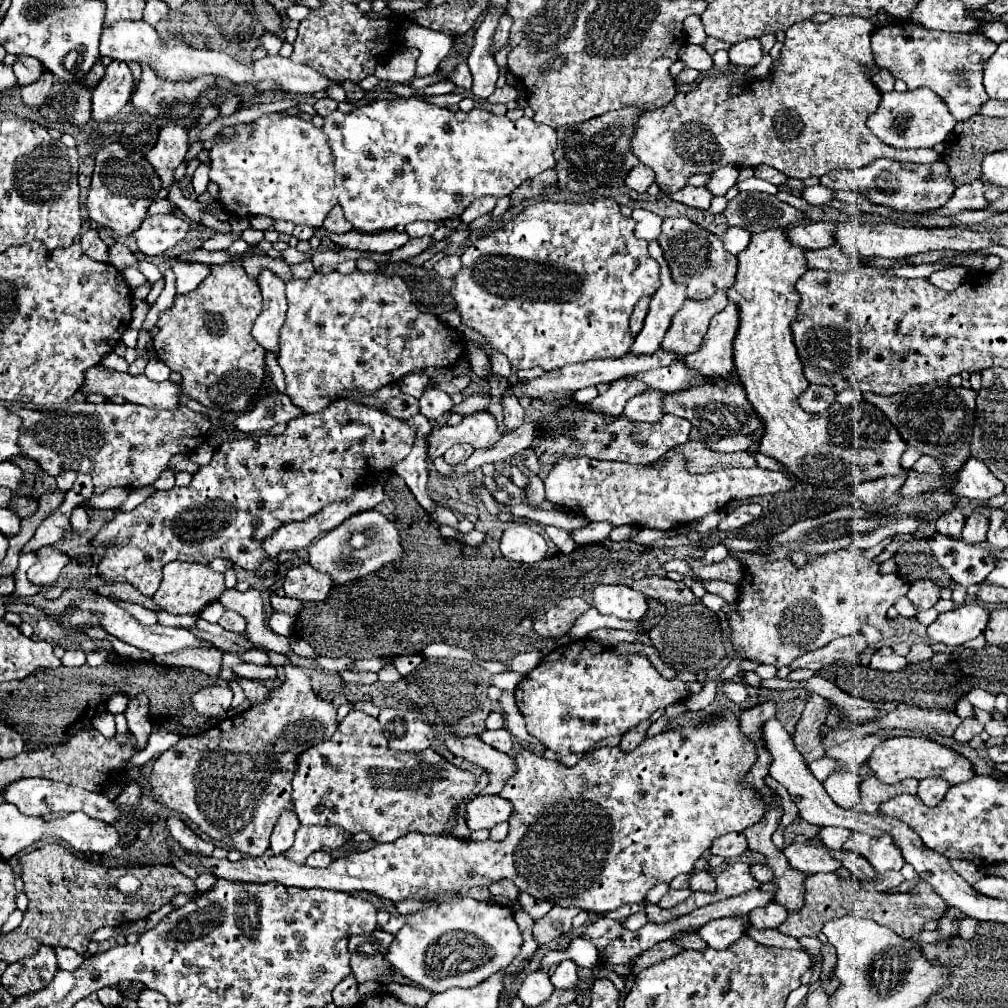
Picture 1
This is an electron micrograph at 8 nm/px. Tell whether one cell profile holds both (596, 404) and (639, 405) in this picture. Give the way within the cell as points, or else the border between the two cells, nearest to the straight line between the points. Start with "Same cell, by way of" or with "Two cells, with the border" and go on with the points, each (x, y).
Two cells, with the border (623, 413), (626, 404), (628, 403), (628, 400), (630, 400), (630, 398), (638, 396), (638, 394), (641, 394), (642, 392), (649, 390), (649, 388)

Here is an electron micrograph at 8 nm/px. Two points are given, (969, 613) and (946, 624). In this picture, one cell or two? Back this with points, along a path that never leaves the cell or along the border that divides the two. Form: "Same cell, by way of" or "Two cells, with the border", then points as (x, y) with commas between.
Same cell, by way of (958, 620)

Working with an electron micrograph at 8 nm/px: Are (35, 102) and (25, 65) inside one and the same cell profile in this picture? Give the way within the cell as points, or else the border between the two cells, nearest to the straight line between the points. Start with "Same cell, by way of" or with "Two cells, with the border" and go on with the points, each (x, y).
Two cells, with the border (20, 88), (22, 86), (27, 86), (29, 83), (35, 82), (44, 73), (45, 69)

